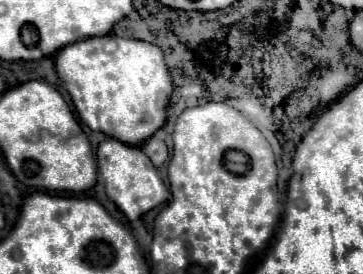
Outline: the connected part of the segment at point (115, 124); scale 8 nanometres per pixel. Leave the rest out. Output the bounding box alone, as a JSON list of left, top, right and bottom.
[55,34,173,146]

